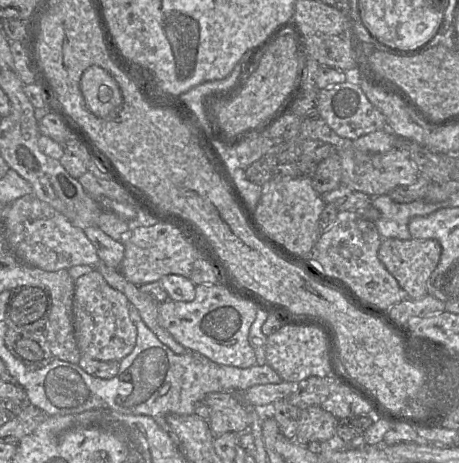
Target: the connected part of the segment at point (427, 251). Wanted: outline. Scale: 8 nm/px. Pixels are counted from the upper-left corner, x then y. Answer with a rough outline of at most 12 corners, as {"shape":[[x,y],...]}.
{"shape":[[435,239],[382,240],[378,258],[407,292],[428,294]]}

